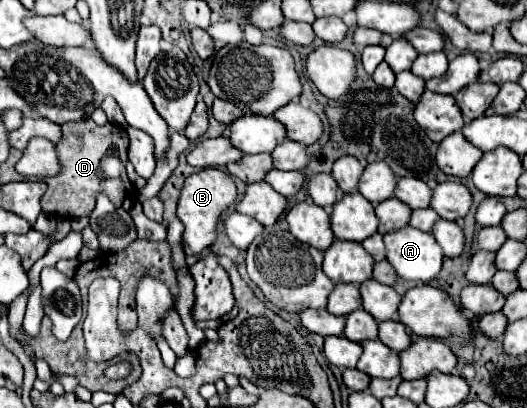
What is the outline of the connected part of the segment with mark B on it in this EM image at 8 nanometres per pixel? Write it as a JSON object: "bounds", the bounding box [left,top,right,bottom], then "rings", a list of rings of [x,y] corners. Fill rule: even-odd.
{"bounds":[176,169,236,255],"rings":[[[202,169],[202,171],[186,177],[186,181],[180,189],[178,209],[176,209],[178,219],[184,223],[182,245],[184,245],[186,255],[198,255],[200,251],[208,249],[214,243],[218,217],[234,199],[236,199],[236,185],[234,185],[232,177],[220,169]]]}

